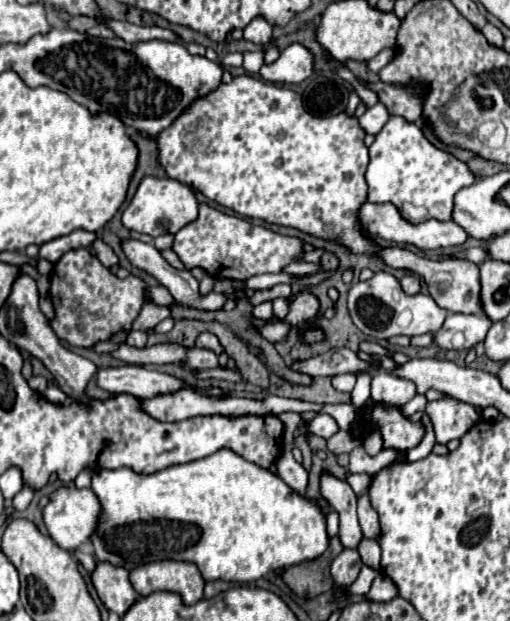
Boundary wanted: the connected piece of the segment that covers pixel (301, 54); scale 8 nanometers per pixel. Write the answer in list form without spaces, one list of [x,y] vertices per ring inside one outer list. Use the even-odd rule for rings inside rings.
[[[292,43],[280,51],[280,57],[274,63],[262,65],[260,75],[272,83],[302,83],[312,75],[312,71],[314,53],[302,43]]]

